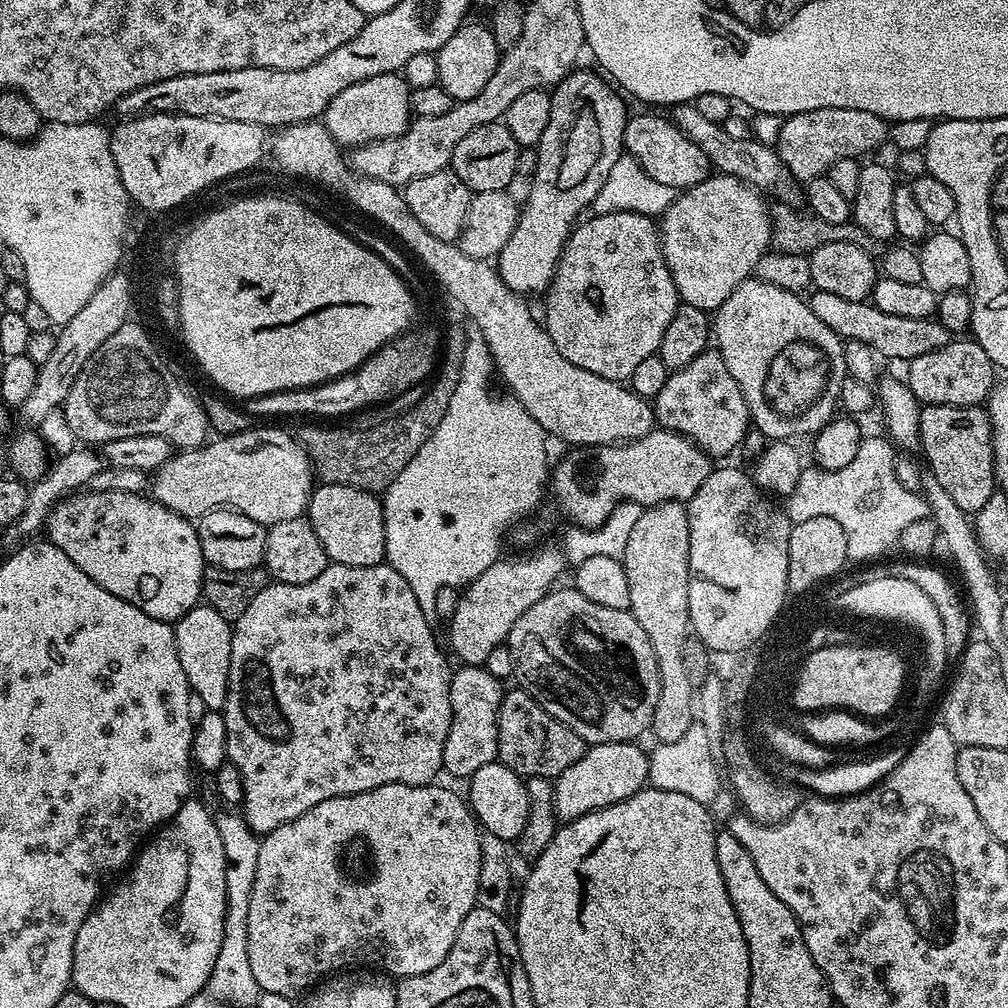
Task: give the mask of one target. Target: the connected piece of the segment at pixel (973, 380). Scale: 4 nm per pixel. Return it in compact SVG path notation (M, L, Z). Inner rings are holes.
M952 338L946 346L907 361L906 383L921 405L980 406L992 395L994 366L990 354L971 338Z

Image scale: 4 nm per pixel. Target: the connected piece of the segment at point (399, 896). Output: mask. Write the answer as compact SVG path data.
M436 782L387 784L353 796L326 798L326 802L310 806L306 814L298 814L298 818L278 826L273 832L263 833L258 850L253 890L250 891L249 917L246 918L250 969L260 992L296 998L307 993L321 978L337 970L347 969L349 966L375 966L381 973L392 978L417 976L434 970L434 966L438 966L438 962L442 962L442 958L450 954L450 946L454 946L454 938L458 938L458 930L466 914L470 914L470 910L477 907L476 895L482 862L480 849L482 829L477 824L465 797L461 793L459 796L458 793L451 792L448 788L439 788L438 785Z

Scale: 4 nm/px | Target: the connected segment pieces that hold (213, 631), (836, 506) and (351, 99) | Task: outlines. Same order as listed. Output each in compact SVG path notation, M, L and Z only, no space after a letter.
M203 602L191 608L185 616L175 621L176 645L178 646L178 662L182 662L182 671L186 674L186 682L190 685L195 699L200 700L209 712L219 712L226 702L228 683L230 682L230 646L232 645L232 624L218 610Z
M865 437L853 462L842 470L827 471L819 466L803 467L794 491L787 497L786 511L793 524L814 517L834 519L847 536L849 561L875 561L898 543L902 530L911 522L929 517L929 507L921 493L902 486L895 474L897 453L885 437Z
M395 72L366 78L354 86L346 86L338 98L326 106L322 123L336 143L348 150L355 150L376 140L392 140L408 128L412 111L412 97L403 75Z

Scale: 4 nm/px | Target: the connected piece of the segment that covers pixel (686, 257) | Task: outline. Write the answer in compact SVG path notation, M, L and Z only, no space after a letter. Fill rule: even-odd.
M712 174L693 188L681 191L663 212L658 224L660 249L664 252L664 261L668 263L676 292L683 303L698 306L698 310L709 314L715 313L722 302L730 298L733 290L755 273L756 263L769 251L772 242L770 208L764 205L763 199L760 189L753 188L737 176Z

